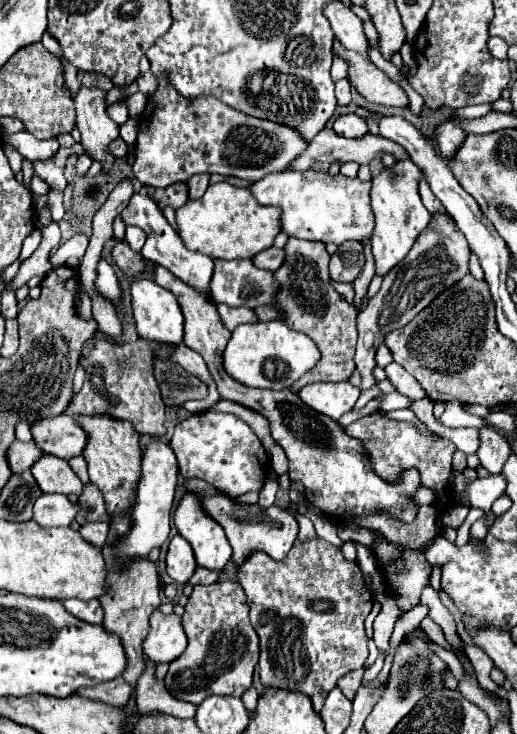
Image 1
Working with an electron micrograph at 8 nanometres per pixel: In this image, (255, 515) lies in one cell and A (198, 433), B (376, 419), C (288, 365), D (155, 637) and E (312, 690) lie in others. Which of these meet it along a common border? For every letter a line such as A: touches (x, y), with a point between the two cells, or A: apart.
A: touches (228, 496)
B: apart
C: apart
D: apart
E: touches (268, 555)

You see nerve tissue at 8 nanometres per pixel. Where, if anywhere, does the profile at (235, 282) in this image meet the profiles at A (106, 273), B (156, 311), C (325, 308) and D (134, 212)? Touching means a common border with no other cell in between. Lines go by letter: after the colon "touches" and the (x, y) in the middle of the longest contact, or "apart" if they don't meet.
A: apart
B: apart
C: touches (275, 294)
D: touches (210, 283)

